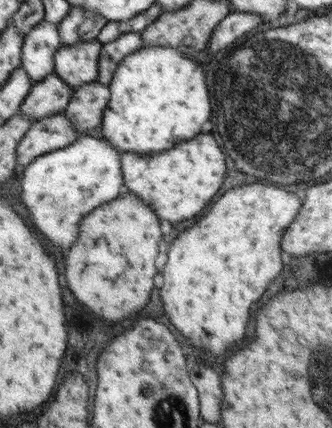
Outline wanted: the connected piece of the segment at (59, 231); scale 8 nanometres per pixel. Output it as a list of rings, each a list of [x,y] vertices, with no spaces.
[[[97,133],[82,134],[67,148],[37,157],[25,167],[23,180],[21,180],[21,198],[27,208],[29,222],[33,222],[37,230],[45,232],[45,238],[49,238],[53,246],[69,248],[77,238],[81,218],[89,214],[93,208],[117,198],[123,186],[124,176],[121,176],[121,163],[119,162],[119,151],[110,142],[99,140]]]

